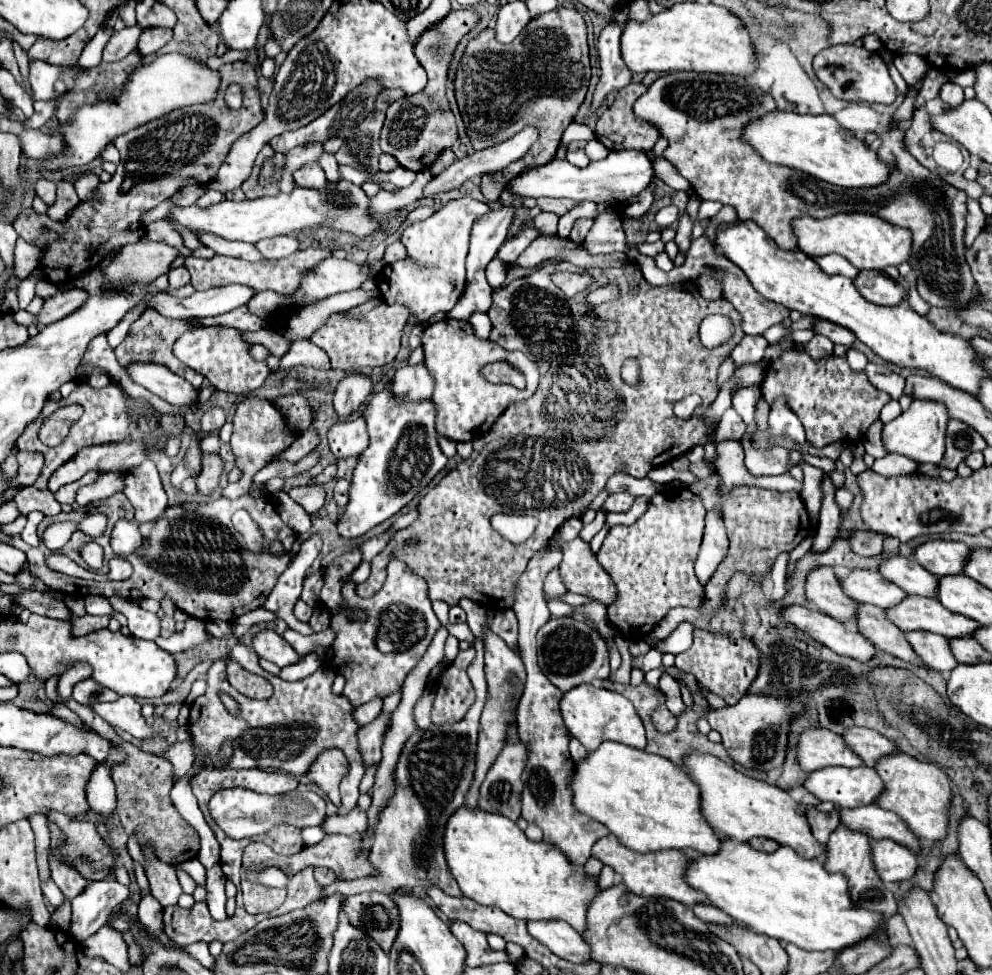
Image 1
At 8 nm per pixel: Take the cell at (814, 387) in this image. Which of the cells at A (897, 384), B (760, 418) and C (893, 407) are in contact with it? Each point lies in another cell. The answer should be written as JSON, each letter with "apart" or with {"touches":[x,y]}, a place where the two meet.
{"A":{"touches":[875,386]},"B":{"touches":[765,400]},"C":{"touches":[882,407]}}

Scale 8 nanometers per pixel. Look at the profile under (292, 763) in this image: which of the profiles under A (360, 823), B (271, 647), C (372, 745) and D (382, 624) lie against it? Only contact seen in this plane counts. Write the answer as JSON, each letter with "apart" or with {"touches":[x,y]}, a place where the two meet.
{"A":{"touches":[348,811]},"B":{"touches":[255,652]},"C":{"touches":[357,749]},"D":{"touches":[347,699]}}

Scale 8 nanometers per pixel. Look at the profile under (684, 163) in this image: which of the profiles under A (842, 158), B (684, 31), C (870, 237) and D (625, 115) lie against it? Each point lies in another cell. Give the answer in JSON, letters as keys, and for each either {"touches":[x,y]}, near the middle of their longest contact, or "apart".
{"A":{"touches":[807,172]},"B":{"touches":[707,72]},"C":{"touches":[855,212]},"D":{"touches":[641,117]}}

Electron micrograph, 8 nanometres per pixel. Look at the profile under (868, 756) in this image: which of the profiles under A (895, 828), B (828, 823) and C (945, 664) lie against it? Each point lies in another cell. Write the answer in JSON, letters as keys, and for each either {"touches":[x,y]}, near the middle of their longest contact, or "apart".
{"A":"apart","B":"apart","C":"apart"}

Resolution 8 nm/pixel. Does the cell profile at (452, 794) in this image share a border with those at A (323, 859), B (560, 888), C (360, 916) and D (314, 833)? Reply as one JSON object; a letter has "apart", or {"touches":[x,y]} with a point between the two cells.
{"A":{"touches":[361,876]},"B":{"touches":[444,853]},"C":{"touches":[367,891]},"D":"apart"}

